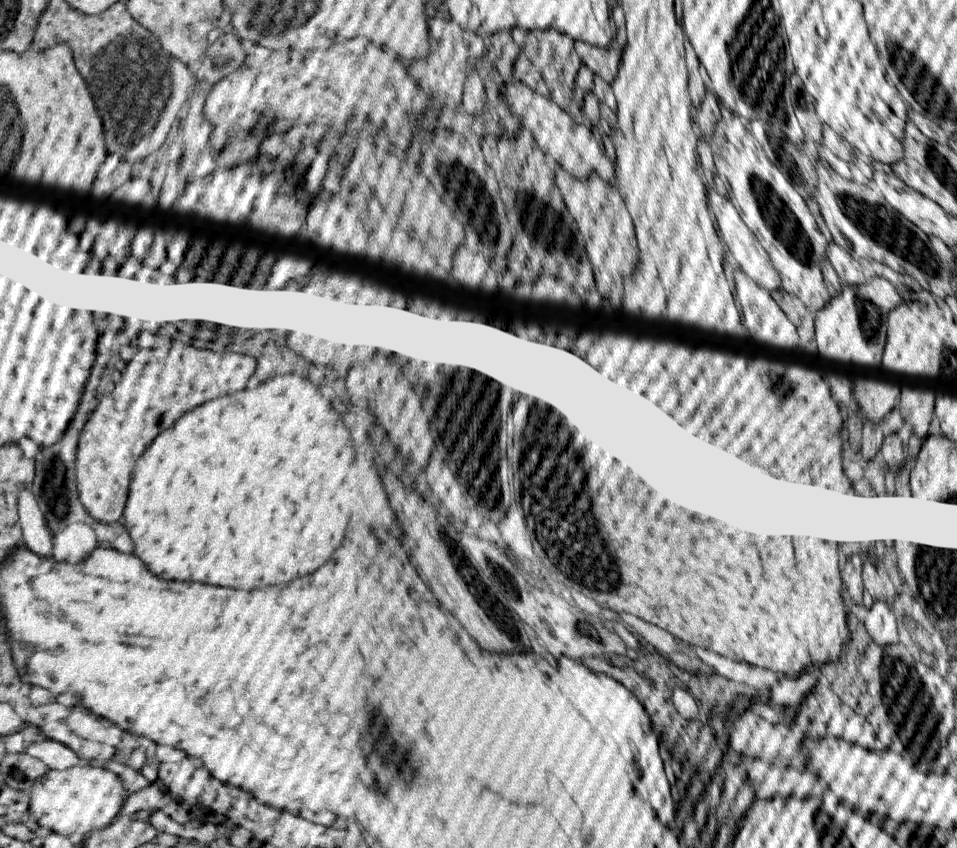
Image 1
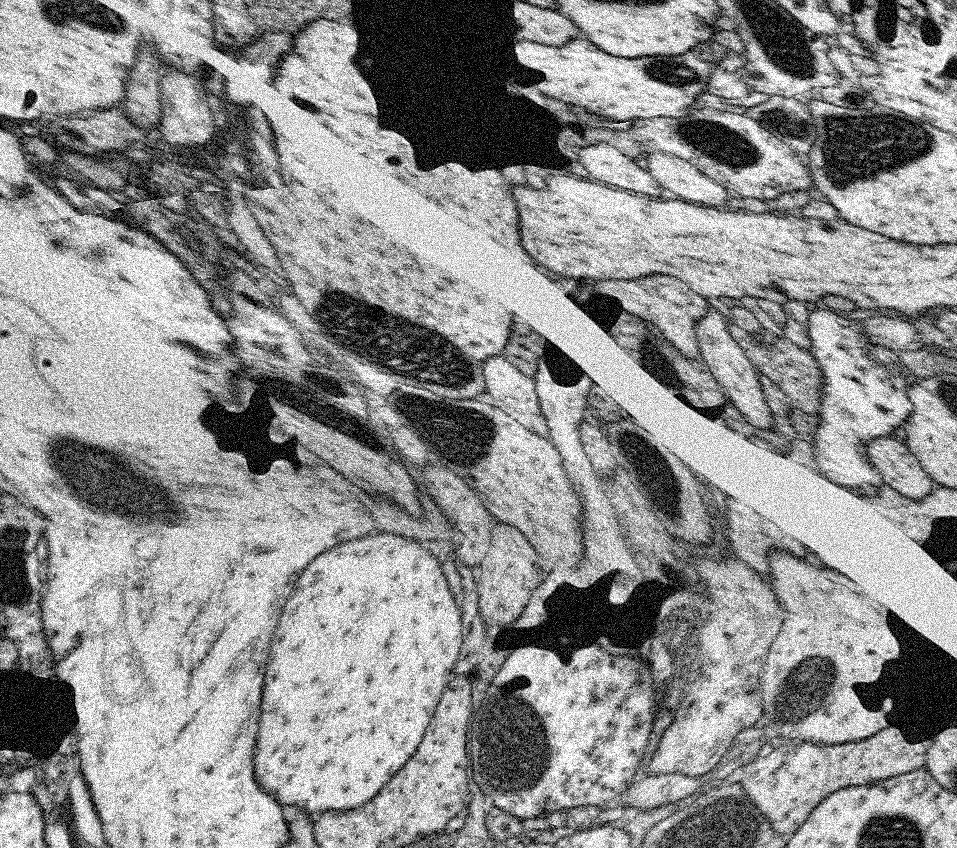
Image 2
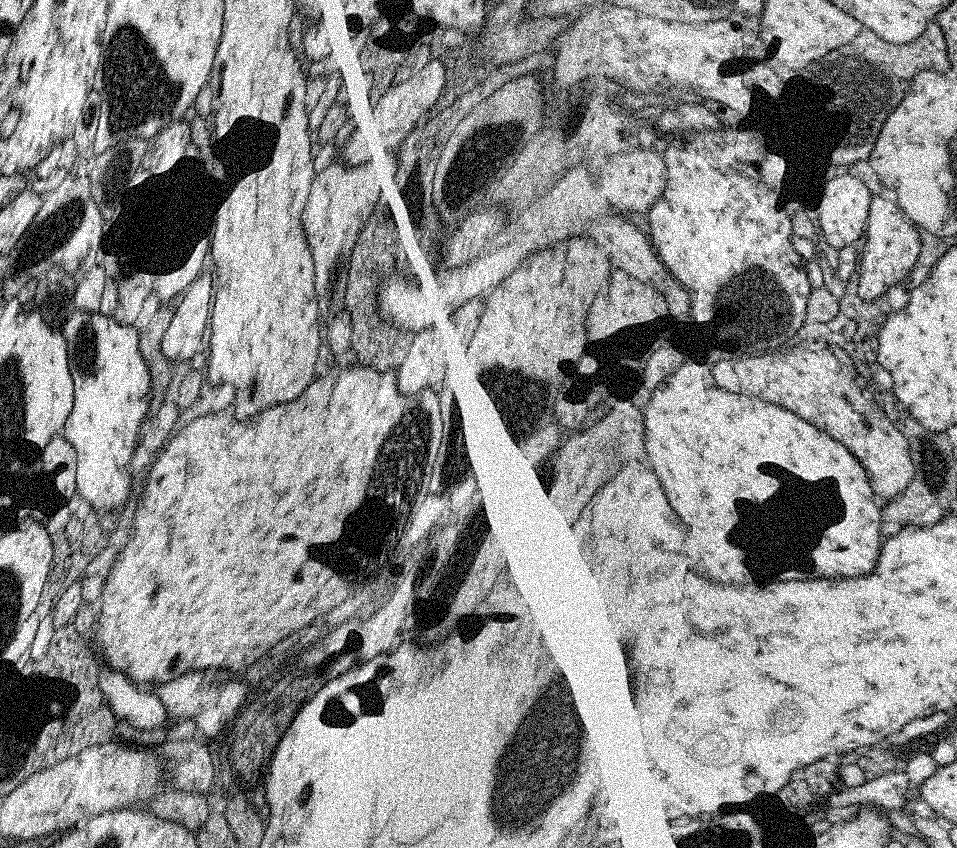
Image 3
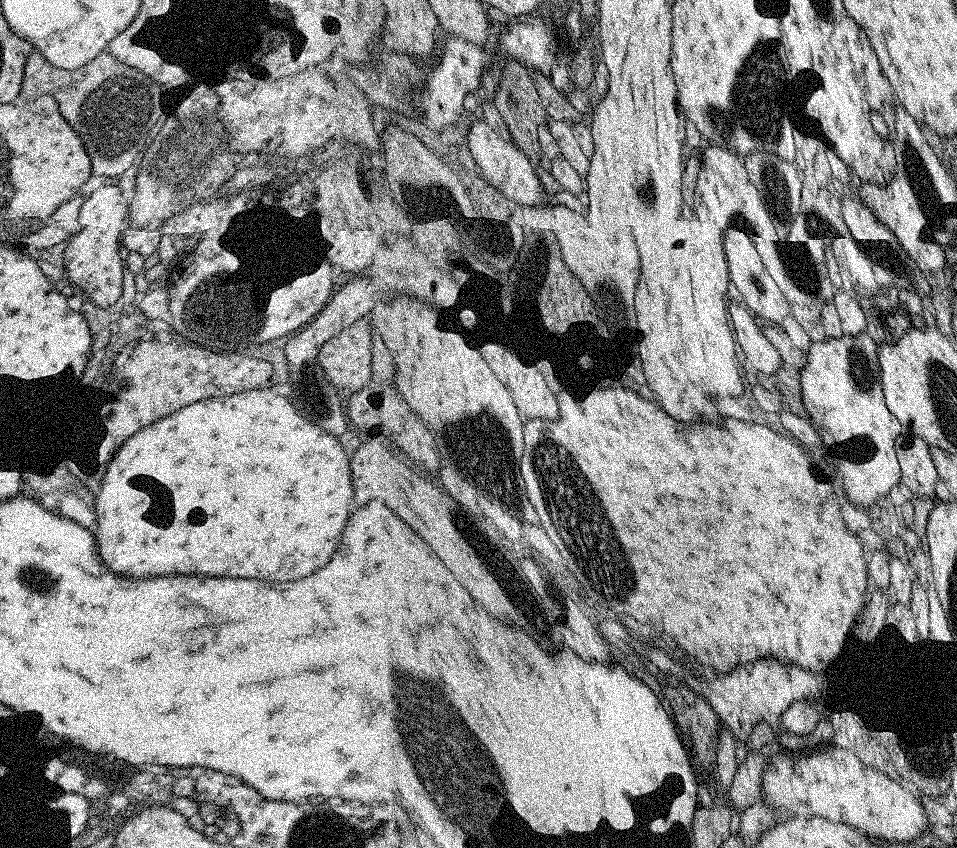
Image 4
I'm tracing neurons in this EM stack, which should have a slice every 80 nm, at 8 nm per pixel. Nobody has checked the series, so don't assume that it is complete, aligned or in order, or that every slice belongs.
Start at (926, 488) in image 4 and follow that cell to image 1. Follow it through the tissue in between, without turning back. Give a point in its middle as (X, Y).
(917, 399)

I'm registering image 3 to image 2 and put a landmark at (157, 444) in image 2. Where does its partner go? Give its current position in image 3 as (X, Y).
(503, 707)

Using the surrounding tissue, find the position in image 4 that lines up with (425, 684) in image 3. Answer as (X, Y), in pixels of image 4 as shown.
(550, 690)

